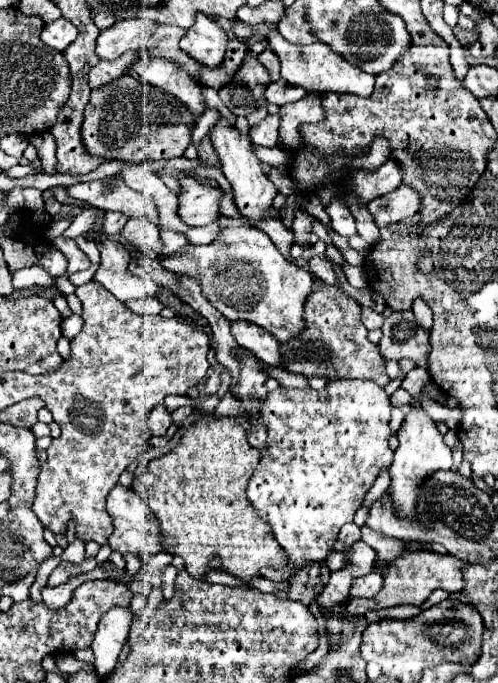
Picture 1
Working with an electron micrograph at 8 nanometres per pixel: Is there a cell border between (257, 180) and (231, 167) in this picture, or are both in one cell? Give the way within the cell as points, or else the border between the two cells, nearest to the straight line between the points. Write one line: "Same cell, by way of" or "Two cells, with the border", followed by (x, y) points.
Same cell, by way of (244, 169)

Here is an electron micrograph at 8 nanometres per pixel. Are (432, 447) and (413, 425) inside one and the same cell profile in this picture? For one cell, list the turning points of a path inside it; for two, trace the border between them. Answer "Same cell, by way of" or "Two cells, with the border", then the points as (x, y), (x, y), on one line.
Same cell, by way of (426, 447)

